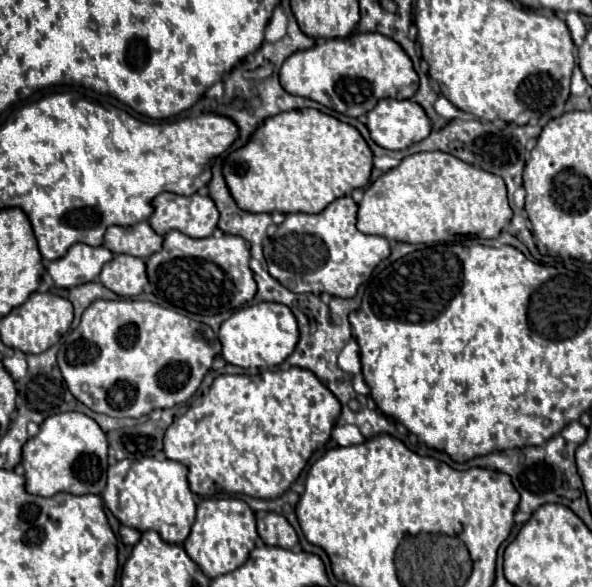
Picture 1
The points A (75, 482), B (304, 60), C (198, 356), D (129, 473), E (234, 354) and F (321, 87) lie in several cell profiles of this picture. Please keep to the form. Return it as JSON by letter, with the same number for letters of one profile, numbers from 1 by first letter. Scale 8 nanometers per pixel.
{"A":1,"B":2,"C":3,"D":4,"E":5,"F":2}

